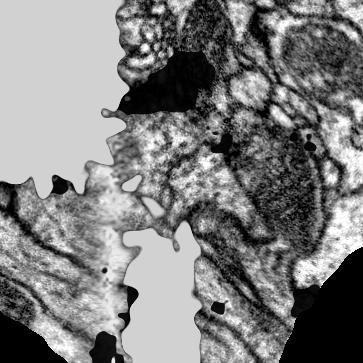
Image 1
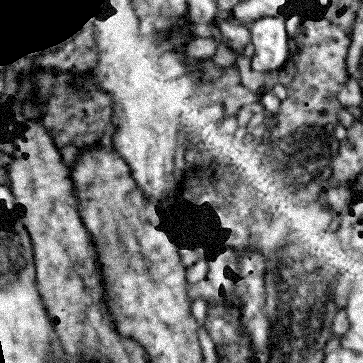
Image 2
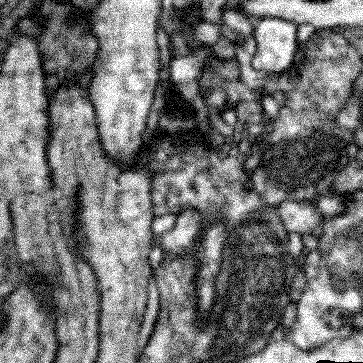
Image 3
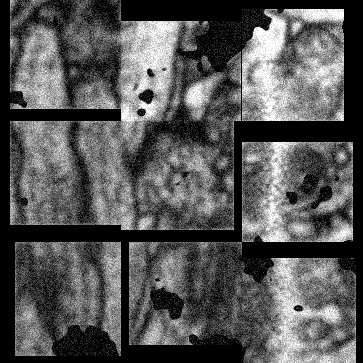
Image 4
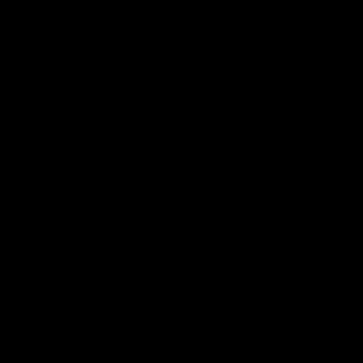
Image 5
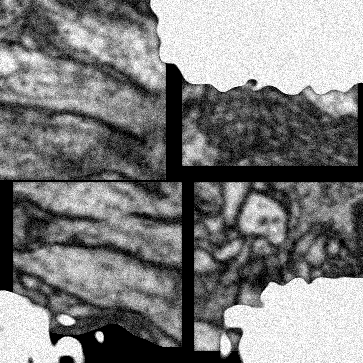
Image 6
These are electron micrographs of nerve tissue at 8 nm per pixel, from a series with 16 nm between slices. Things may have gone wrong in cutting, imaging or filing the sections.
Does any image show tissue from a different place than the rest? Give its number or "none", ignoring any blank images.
none

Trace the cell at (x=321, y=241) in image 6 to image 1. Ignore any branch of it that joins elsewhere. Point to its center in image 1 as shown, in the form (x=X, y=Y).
(x=148, y=27)

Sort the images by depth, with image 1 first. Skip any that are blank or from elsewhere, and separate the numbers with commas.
1, 2, 3, 4, 6

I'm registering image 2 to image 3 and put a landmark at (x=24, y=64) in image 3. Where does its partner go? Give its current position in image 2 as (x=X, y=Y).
(x=34, y=145)

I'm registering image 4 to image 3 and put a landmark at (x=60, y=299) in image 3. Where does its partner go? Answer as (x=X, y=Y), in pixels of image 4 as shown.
(x=62, y=303)

